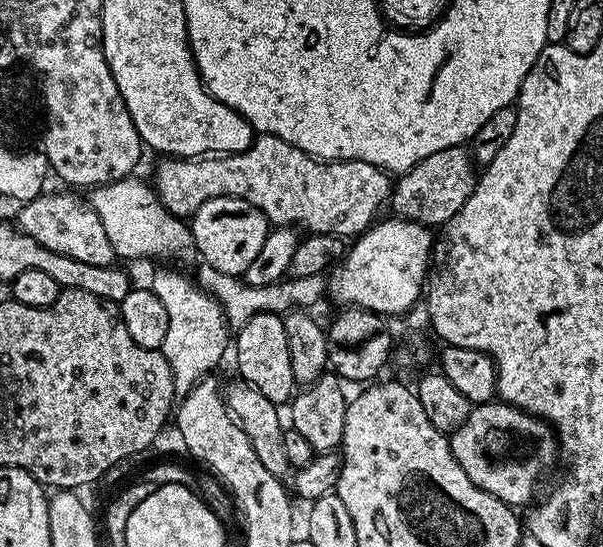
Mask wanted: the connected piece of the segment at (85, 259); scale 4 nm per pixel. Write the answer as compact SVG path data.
M43 192L31 202L21 203L16 219L19 230L23 230L32 240L36 240L44 248L54 254L68 256L84 264L97 266L115 265L116 255L112 248L112 240L108 240L108 232L104 232L104 224L100 224L100 216L90 207L85 197L77 198L77 193L50 194Z

